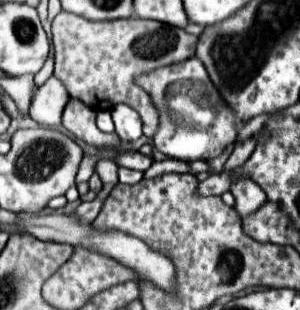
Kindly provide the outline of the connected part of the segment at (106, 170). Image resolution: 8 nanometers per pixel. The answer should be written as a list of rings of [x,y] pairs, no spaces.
[[[100,160],[95,166],[95,171],[100,175],[102,183],[118,183],[118,165],[111,160]]]

